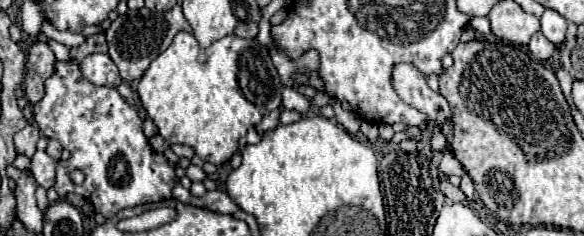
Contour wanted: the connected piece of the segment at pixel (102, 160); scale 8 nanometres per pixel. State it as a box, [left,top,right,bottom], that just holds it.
[33,60,175,218]

